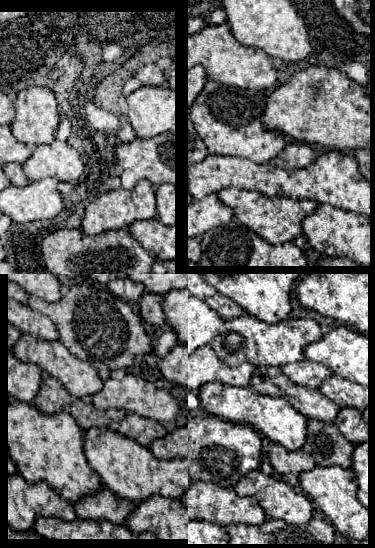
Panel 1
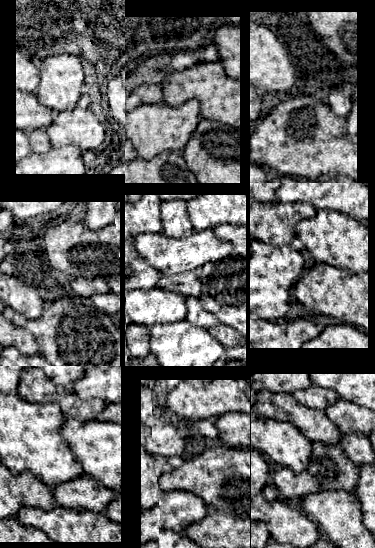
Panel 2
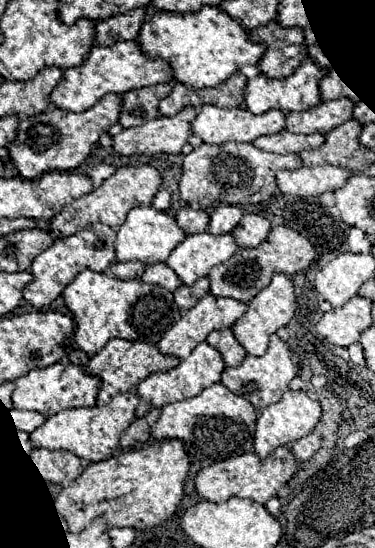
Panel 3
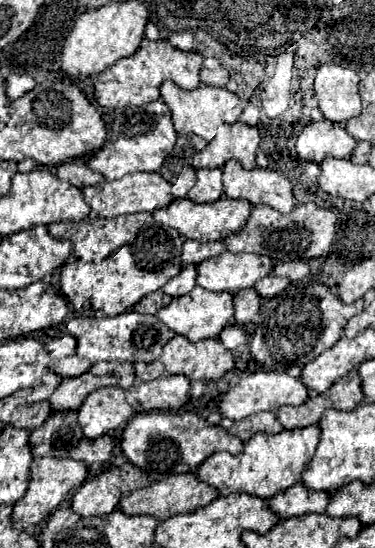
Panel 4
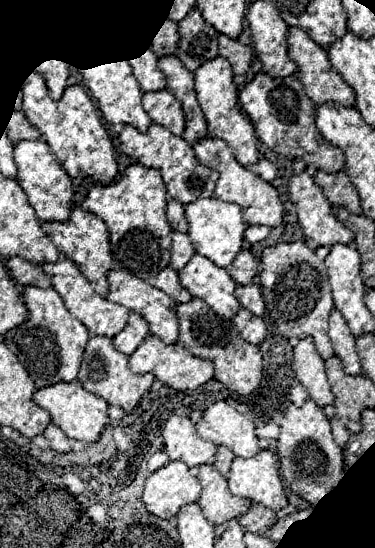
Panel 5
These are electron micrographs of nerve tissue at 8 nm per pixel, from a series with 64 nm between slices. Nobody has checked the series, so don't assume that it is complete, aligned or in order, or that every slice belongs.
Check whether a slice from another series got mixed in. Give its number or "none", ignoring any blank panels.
none

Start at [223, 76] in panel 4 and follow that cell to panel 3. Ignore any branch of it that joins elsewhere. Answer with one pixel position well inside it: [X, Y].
[303, 449]

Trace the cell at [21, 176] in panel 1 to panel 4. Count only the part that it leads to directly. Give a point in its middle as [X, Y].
[362, 156]

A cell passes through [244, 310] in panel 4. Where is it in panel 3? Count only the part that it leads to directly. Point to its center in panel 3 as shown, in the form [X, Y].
[192, 220]

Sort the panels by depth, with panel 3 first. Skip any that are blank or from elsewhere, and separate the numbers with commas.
3, 5, 1, 2, 4

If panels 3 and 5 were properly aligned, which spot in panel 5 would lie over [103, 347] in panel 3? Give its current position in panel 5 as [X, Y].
[94, 213]

